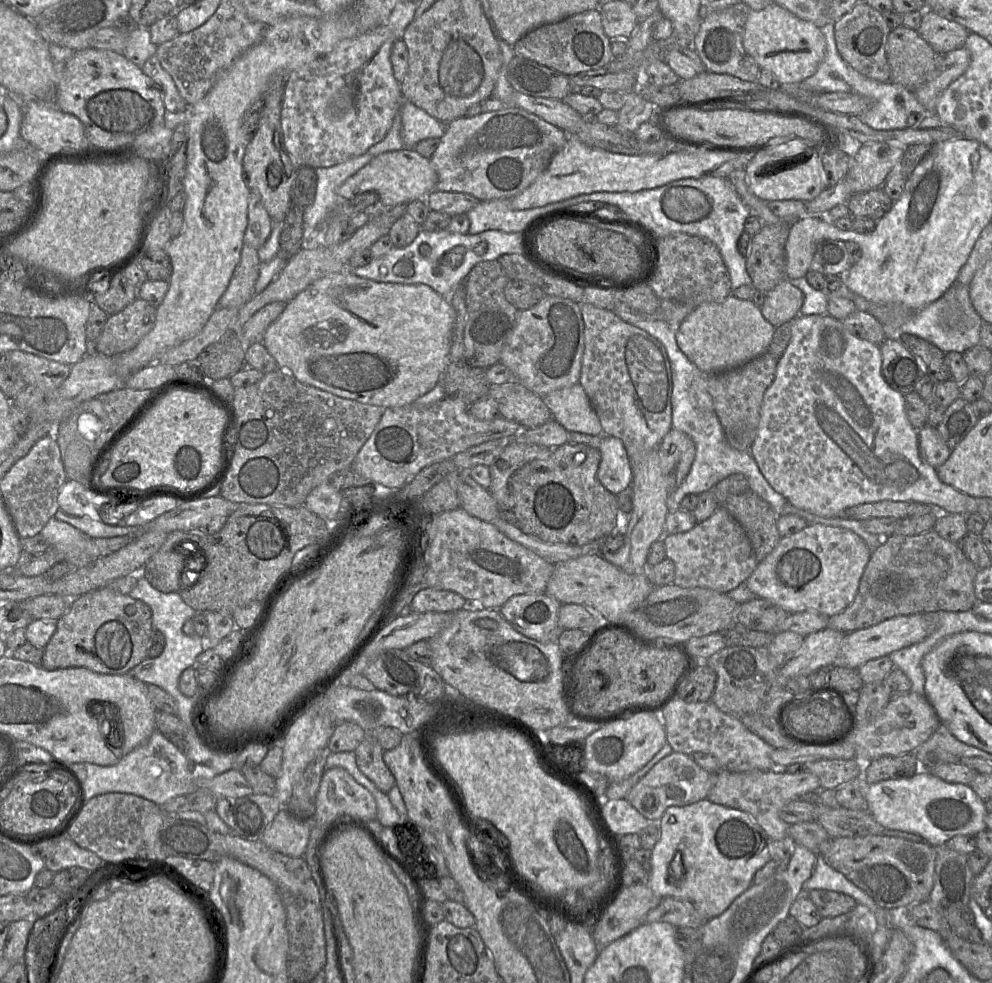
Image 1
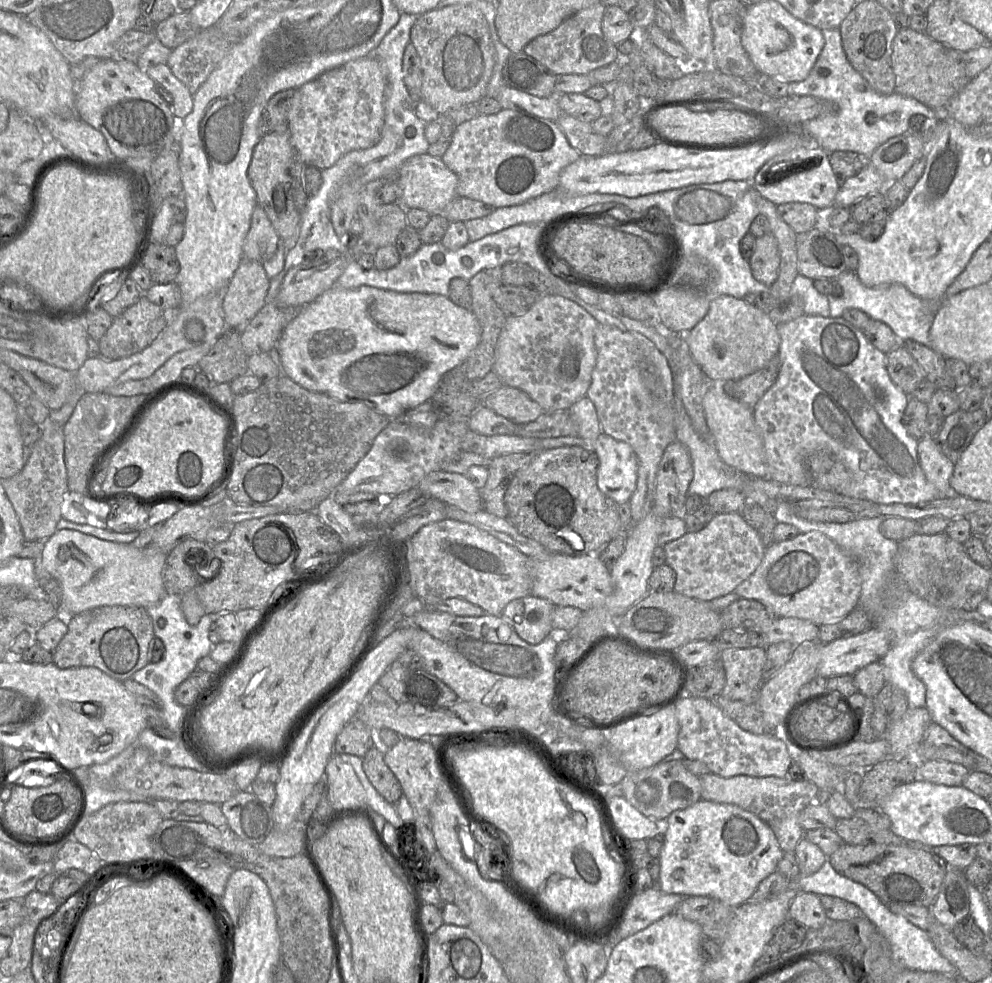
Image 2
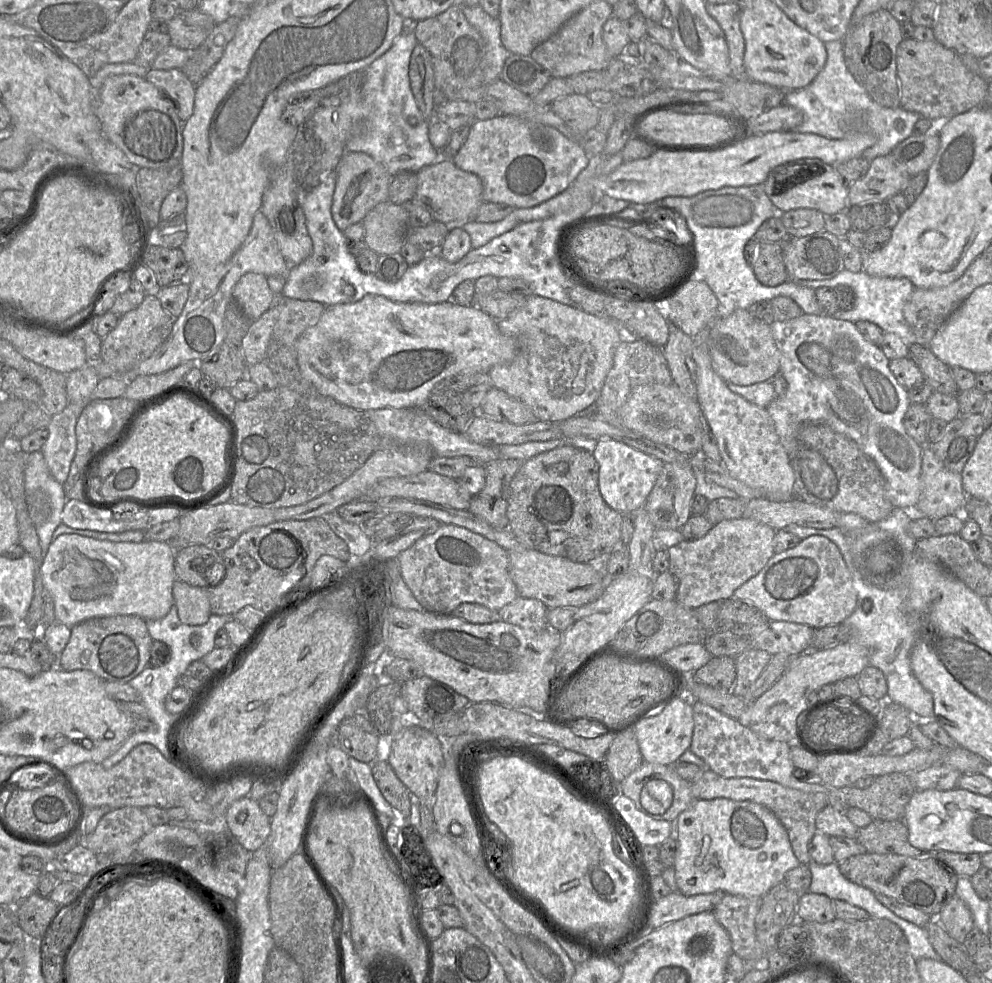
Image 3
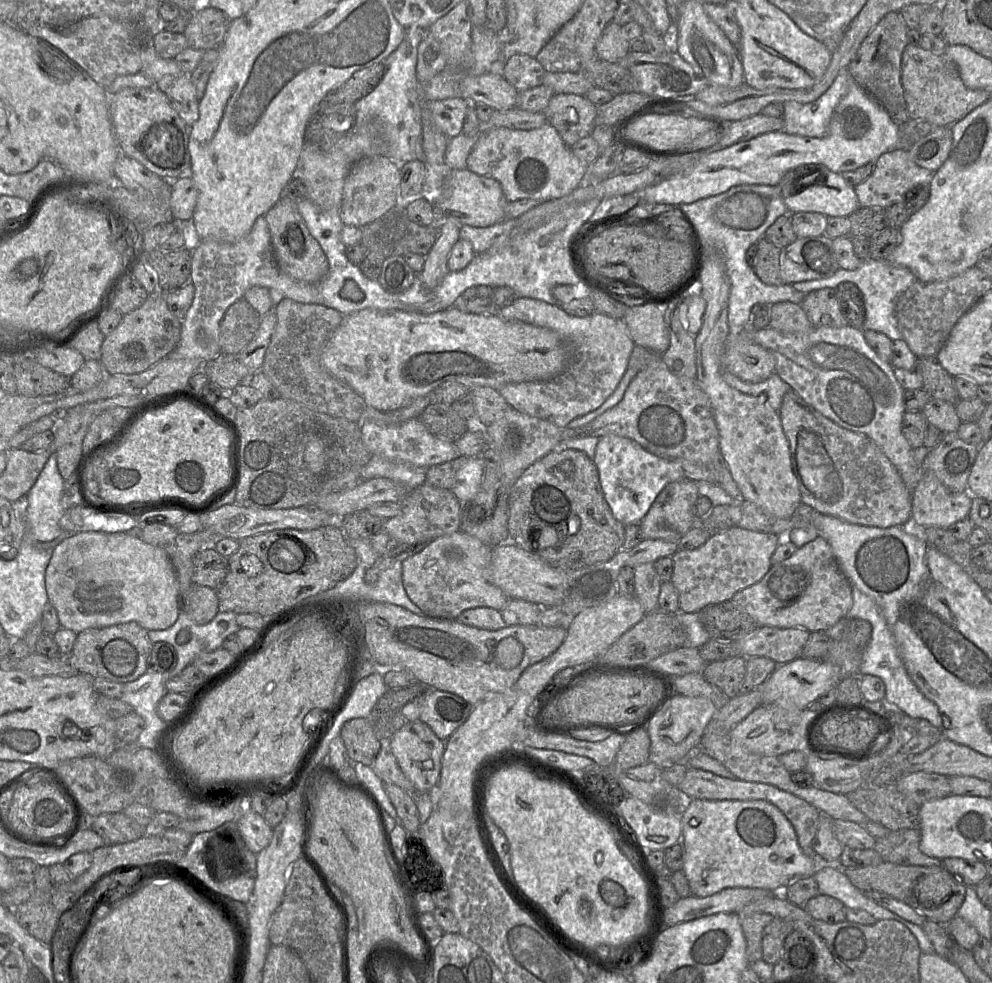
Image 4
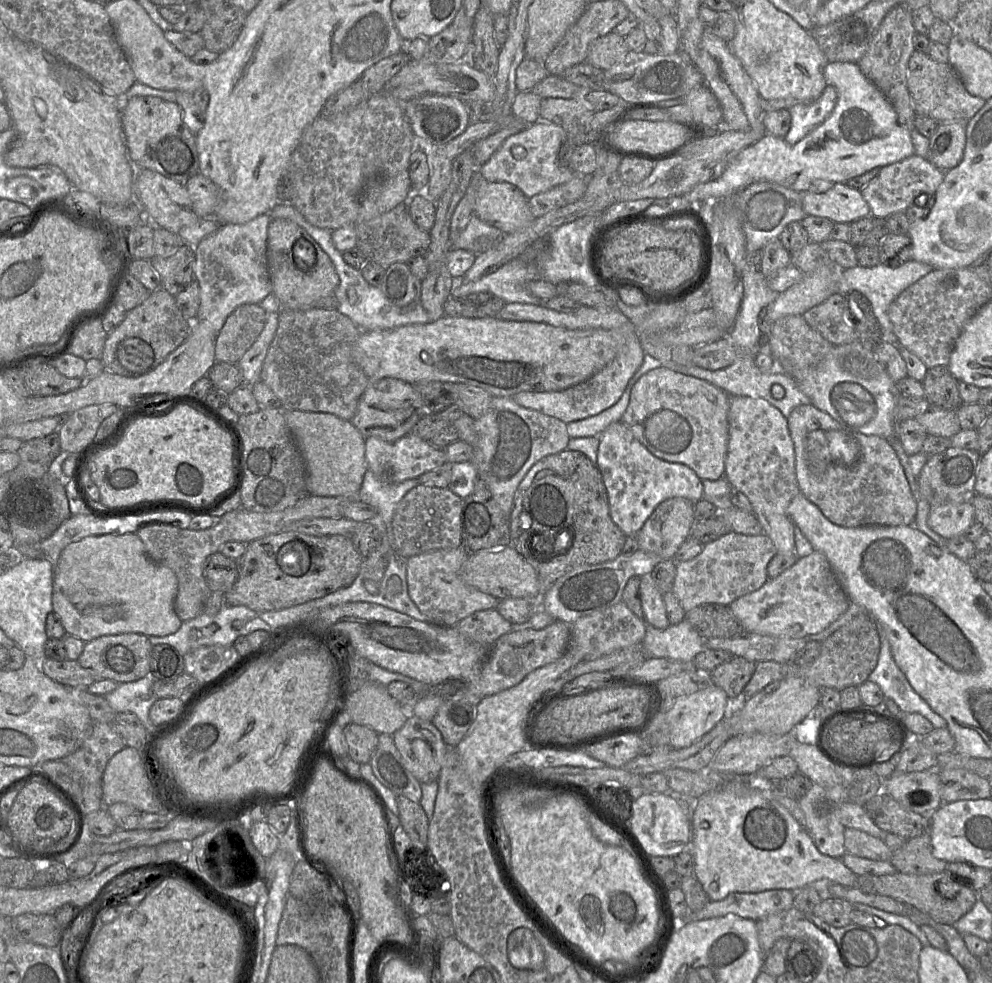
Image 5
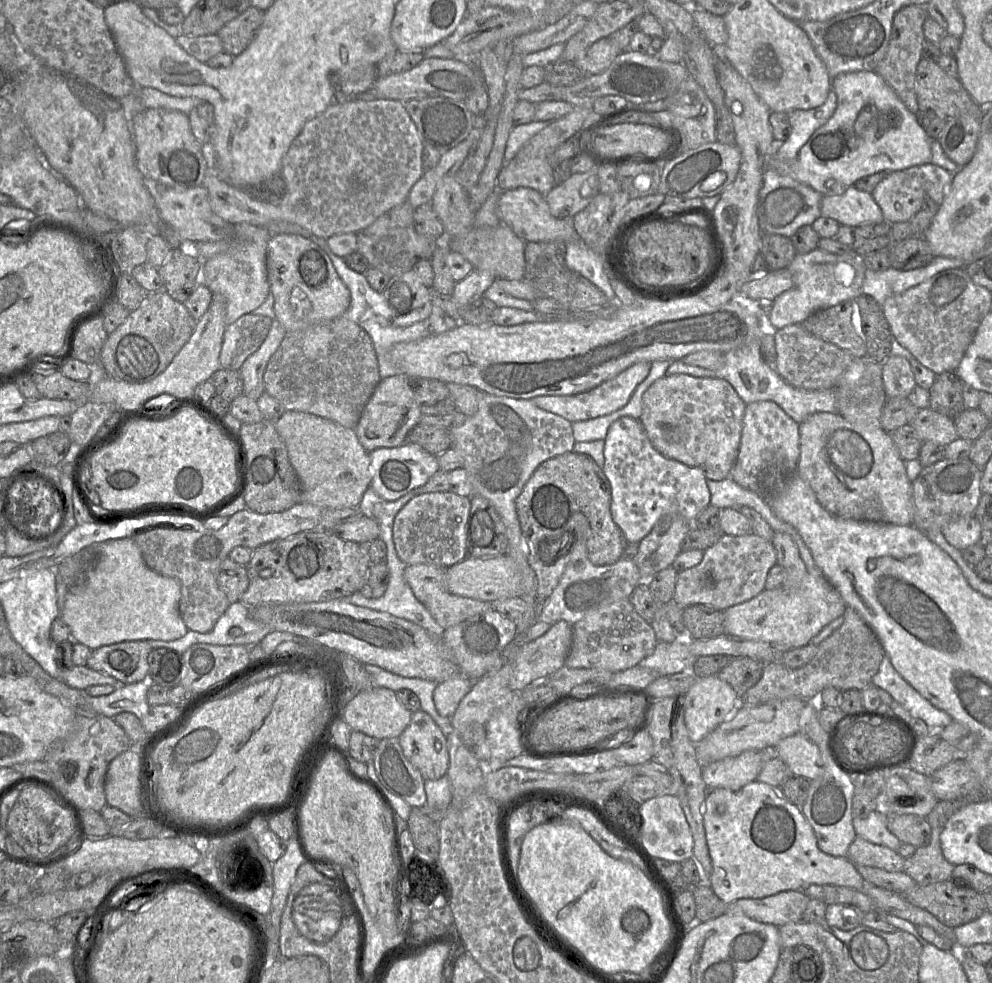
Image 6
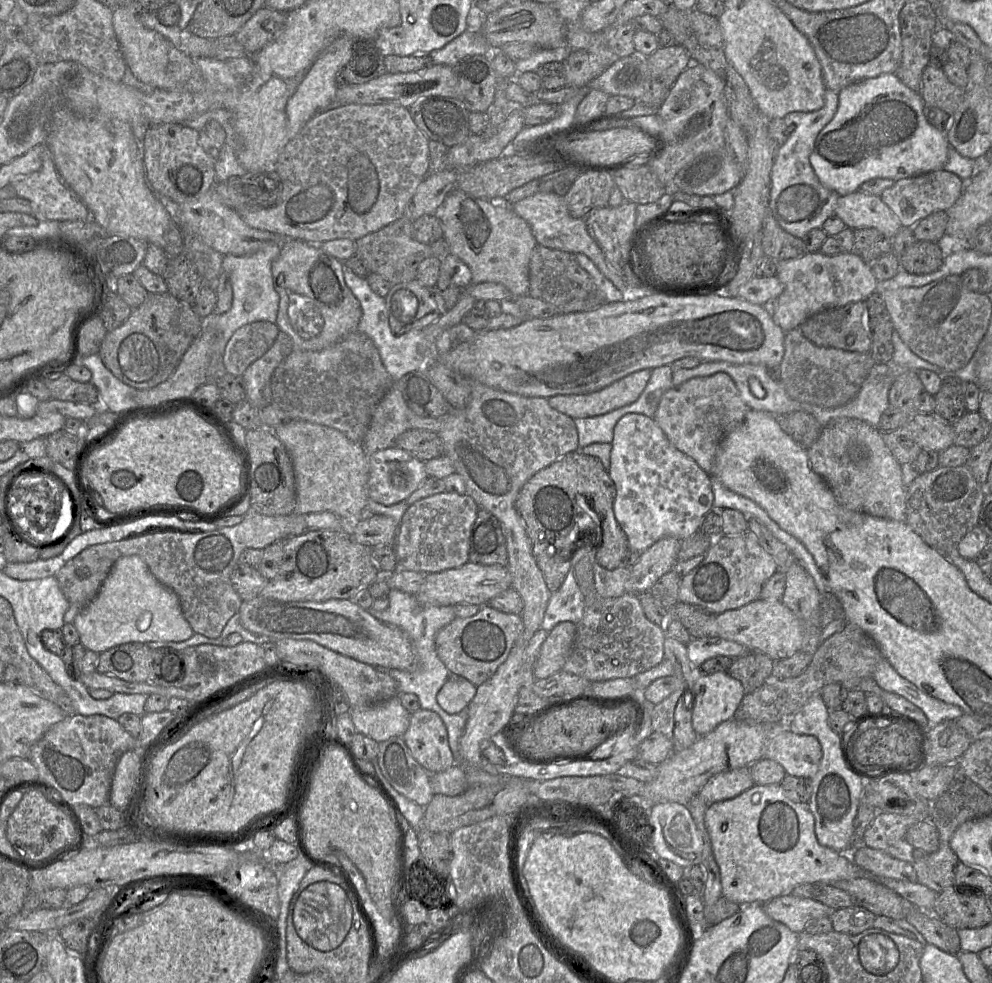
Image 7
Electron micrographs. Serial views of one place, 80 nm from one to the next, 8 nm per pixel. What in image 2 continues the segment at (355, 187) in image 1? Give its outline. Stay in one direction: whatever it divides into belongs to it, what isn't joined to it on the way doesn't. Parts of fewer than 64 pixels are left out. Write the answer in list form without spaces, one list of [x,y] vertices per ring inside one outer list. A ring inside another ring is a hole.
[[[419,154],[409,158],[398,170],[395,180],[402,194],[395,202],[408,208],[419,208],[432,215],[441,215],[444,208],[458,195],[458,177],[439,157]]]

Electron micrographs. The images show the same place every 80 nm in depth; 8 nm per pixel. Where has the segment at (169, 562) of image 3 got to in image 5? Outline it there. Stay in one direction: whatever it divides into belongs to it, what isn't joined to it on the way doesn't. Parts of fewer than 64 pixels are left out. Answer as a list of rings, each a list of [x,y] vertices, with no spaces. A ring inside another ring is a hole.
[[[136,534],[88,536],[80,541],[69,544],[61,552],[53,575],[52,605],[61,619],[67,635],[74,636],[87,643],[101,636],[137,633],[145,636],[168,636],[177,632],[182,621],[174,611],[174,599],[178,590],[178,579],[170,568],[153,562],[145,551],[144,544]]]

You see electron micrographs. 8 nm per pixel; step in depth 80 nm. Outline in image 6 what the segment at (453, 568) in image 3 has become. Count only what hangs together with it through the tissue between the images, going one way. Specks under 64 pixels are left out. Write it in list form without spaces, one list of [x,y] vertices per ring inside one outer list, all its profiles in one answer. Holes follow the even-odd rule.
[[[428,564],[407,565],[404,577],[417,600],[426,607],[435,621],[444,629],[455,626],[477,614],[494,610],[490,602],[457,596],[448,592],[446,590],[446,568]]]

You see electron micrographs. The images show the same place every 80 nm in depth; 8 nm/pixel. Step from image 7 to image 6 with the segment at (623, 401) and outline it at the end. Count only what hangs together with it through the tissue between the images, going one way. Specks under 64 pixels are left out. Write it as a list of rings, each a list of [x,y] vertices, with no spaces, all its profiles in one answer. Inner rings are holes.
[[[639,362],[592,390],[574,395],[537,396],[531,401],[540,409],[561,416],[571,423],[594,419],[613,413],[627,405],[638,385],[648,377],[650,369],[650,363]]]

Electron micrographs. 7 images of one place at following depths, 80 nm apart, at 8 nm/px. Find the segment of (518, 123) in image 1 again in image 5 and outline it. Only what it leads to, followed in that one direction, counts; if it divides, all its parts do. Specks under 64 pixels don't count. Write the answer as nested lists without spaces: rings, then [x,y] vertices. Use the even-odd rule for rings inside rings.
[[[537,121],[509,136],[478,172],[489,182],[510,183],[528,199],[570,181],[577,174],[559,162],[559,152],[565,142],[565,130],[552,122]]]

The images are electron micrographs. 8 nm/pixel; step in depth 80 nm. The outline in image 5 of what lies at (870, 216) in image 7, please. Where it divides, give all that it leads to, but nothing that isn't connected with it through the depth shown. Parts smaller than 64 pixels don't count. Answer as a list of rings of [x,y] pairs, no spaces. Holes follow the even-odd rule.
[[[835,183],[823,193],[802,193],[802,208],[808,216],[830,219],[834,223],[850,224],[871,214],[861,191],[845,183]]]

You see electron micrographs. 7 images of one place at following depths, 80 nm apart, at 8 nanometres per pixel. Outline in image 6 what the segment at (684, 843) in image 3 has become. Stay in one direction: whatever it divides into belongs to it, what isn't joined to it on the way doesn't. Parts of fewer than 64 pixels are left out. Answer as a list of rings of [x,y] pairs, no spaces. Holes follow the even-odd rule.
[[[755,780],[737,791],[731,791],[724,788],[710,790],[704,803],[703,823],[709,854],[713,865],[710,887],[718,898],[727,905],[739,899],[760,899],[783,891],[802,890],[804,887],[810,884],[834,885],[857,890],[861,890],[864,886],[864,880],[858,873],[856,866],[847,857],[830,856],[823,853],[818,848],[815,834],[803,815],[800,806],[797,806],[783,798],[778,792],[777,788],[771,787],[770,785],[760,783]]]

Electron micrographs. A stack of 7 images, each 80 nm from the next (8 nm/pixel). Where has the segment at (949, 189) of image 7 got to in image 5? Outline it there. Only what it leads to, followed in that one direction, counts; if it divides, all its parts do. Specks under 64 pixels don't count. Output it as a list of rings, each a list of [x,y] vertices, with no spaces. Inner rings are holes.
[[[916,153],[899,162],[880,168],[878,175],[861,189],[863,198],[868,203],[871,214],[886,219],[897,212],[906,212],[921,194],[934,194],[942,184],[946,171],[942,171],[931,162]]]

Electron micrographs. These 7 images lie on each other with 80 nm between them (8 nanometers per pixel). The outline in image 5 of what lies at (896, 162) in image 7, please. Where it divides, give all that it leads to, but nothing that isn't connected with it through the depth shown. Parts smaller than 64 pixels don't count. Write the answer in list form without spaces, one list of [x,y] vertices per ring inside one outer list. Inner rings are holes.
[[[829,62],[824,75],[827,84],[835,87],[838,94],[829,117],[794,145],[765,134],[744,148],[730,160],[719,178],[700,183],[685,195],[696,204],[695,208],[703,201],[718,201],[759,181],[776,183],[800,193],[823,193],[831,188],[831,182],[846,184],[851,178],[915,154],[911,129],[899,124],[892,104],[865,77],[857,63]]]

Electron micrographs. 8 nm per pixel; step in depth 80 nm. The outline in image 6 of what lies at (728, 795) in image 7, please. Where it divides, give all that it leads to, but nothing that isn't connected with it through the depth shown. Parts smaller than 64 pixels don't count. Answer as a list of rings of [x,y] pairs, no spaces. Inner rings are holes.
[[[774,748],[745,751],[703,767],[702,778],[708,792],[717,788],[737,791],[754,782],[762,766],[772,757],[776,757]]]

